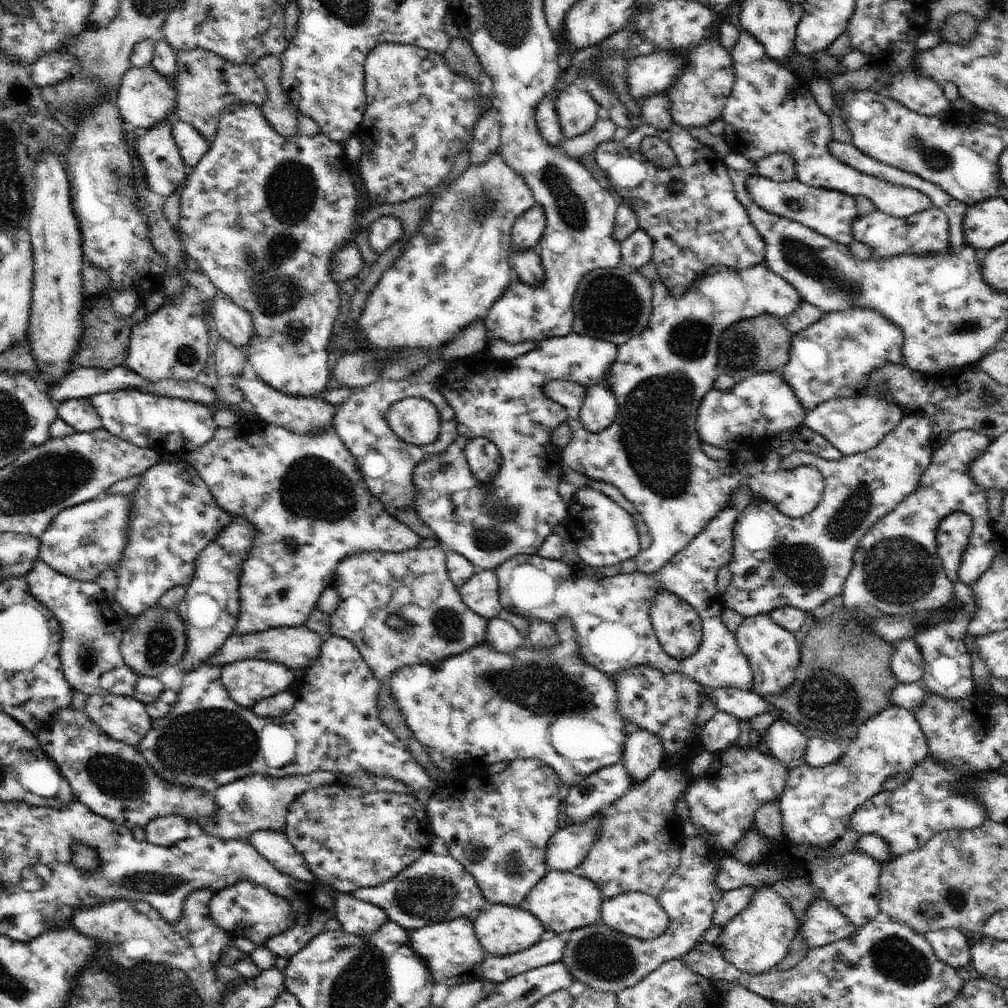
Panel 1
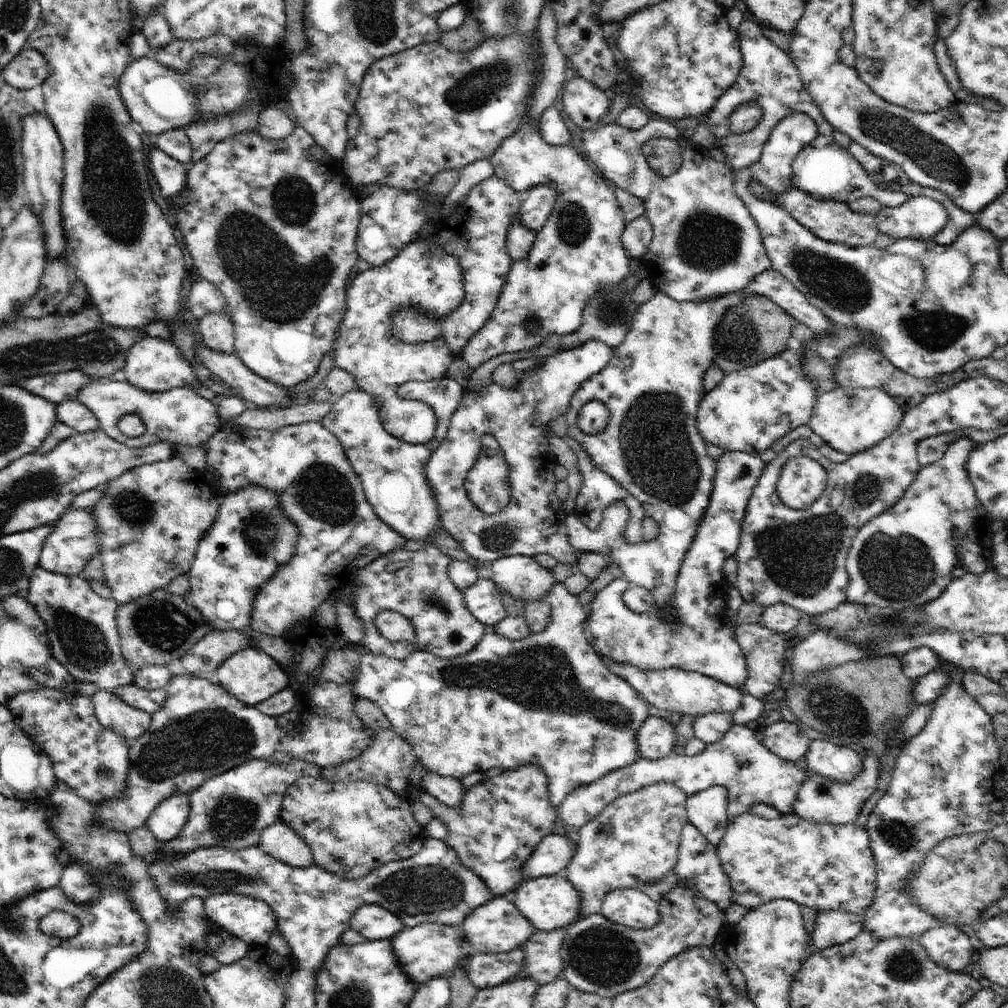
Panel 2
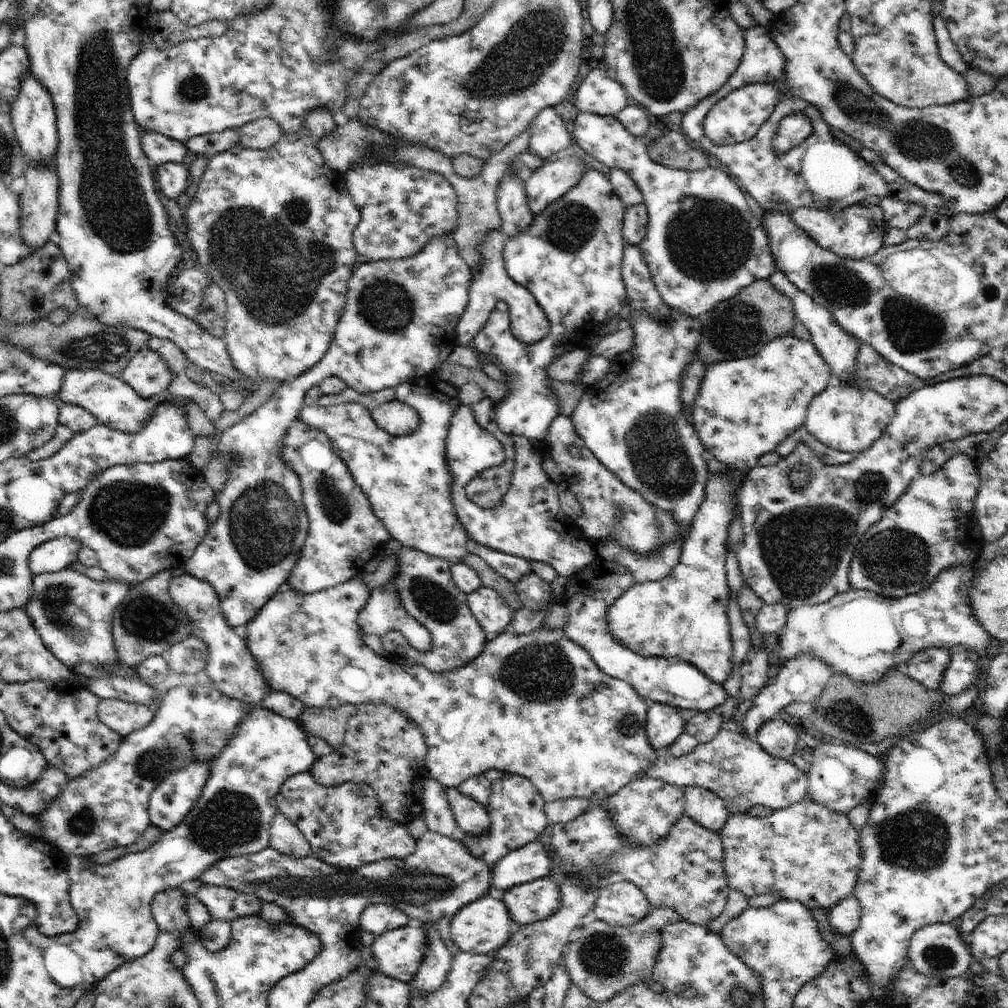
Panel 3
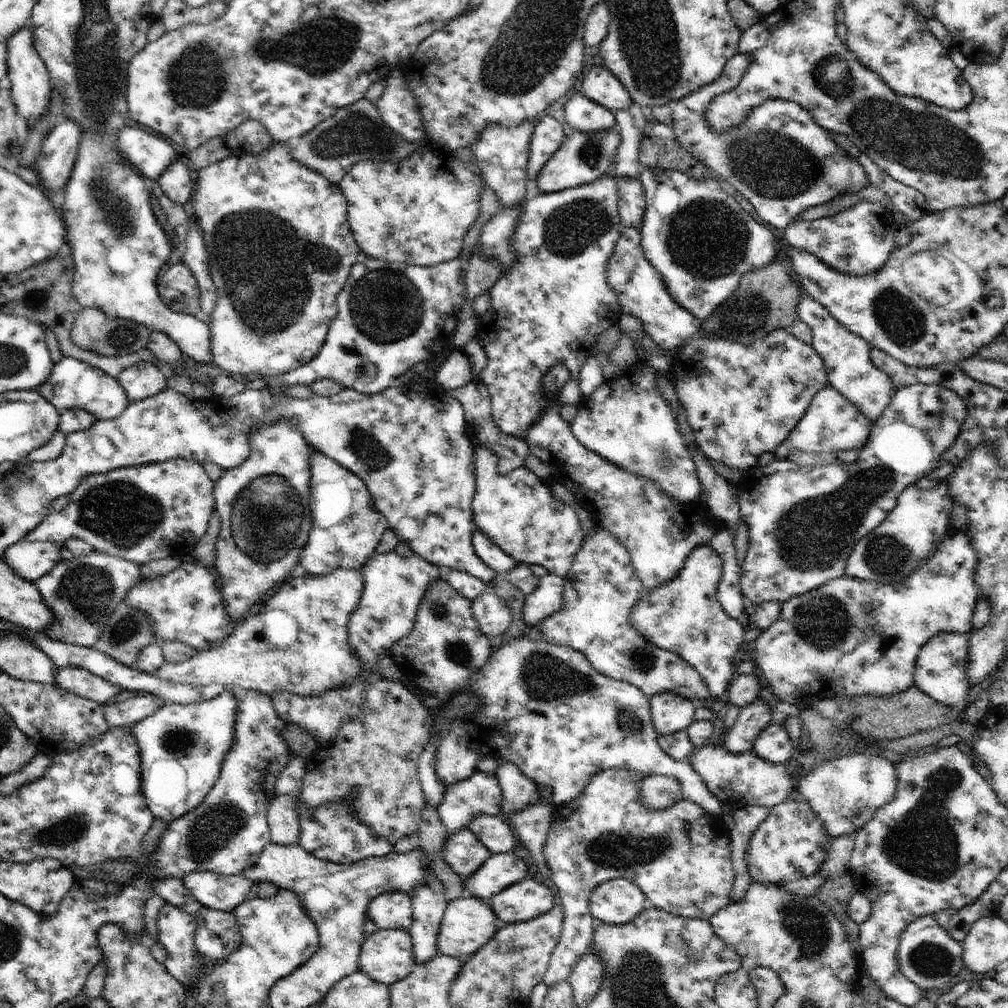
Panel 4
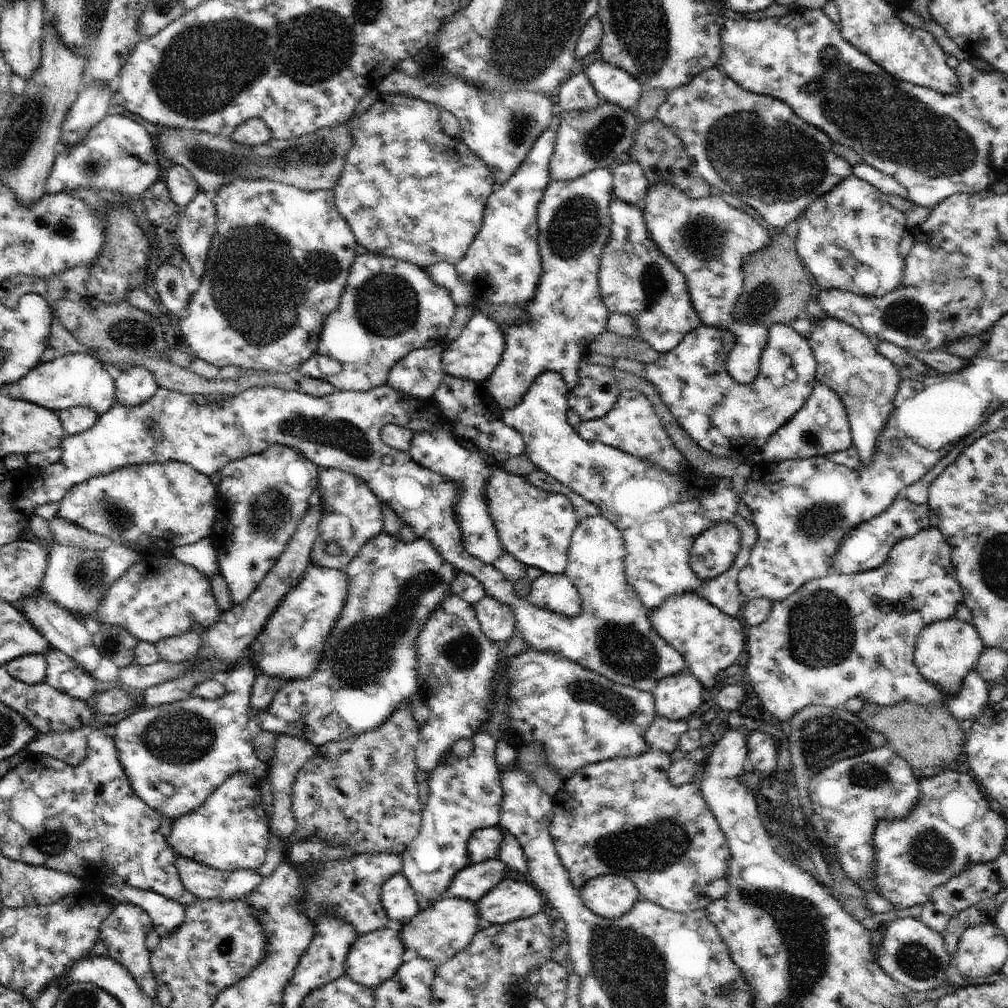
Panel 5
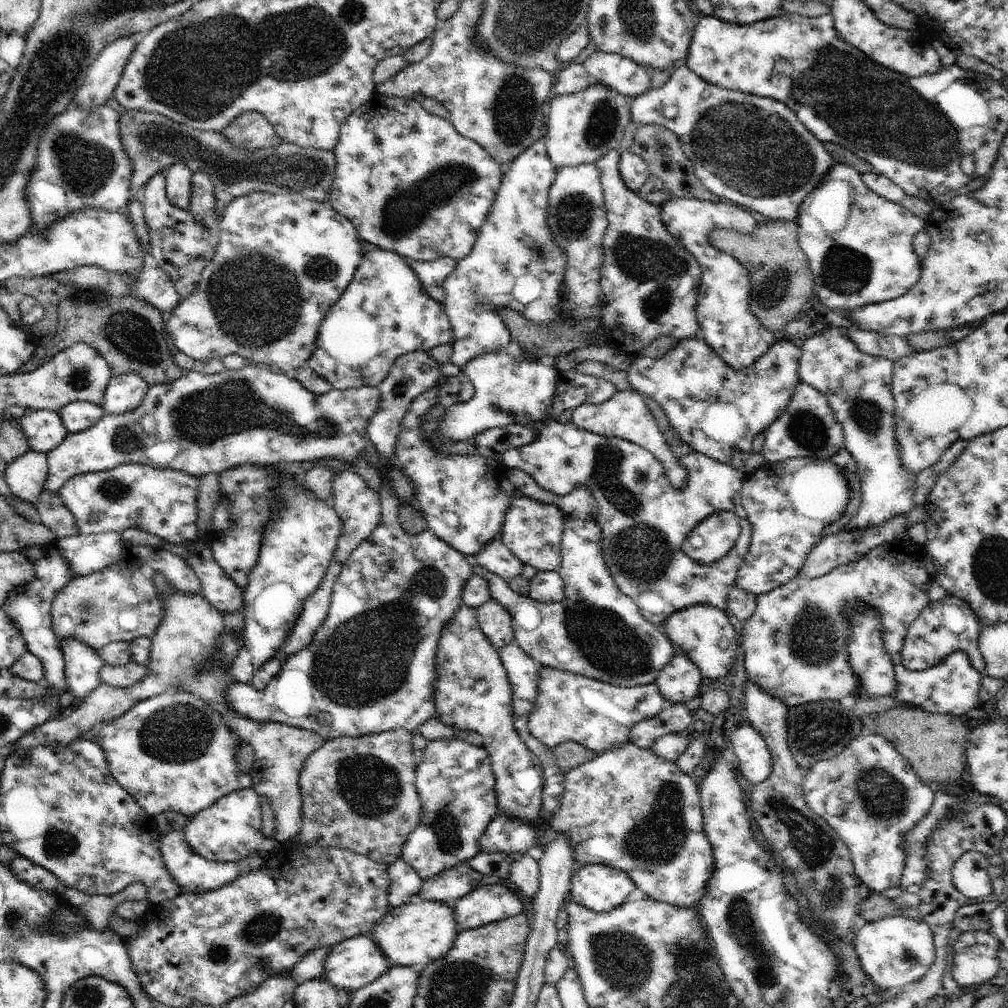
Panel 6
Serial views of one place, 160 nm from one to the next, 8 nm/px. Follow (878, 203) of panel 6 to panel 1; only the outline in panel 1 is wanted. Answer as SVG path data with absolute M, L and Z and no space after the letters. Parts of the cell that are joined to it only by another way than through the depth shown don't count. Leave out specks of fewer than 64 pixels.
M755 175L745 185L749 190L750 198L760 208L801 222L834 242L848 245L854 241L854 237L851 235L851 226L859 217L854 196L836 189L813 187L798 179L787 183L777 183Z

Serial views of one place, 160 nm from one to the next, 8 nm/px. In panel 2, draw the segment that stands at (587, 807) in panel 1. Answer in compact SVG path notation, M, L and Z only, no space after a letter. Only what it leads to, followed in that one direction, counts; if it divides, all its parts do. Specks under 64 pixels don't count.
M733 725L728 729L728 732L717 743L706 745L706 748L693 757L684 753L675 755L670 753L667 757L657 761L648 759L638 759L630 766L613 770L605 774L601 779L595 780L587 785L575 788L564 800L561 805L557 806L557 814L562 818L568 826L575 826L577 829L589 823L593 818L596 818L611 802L625 794L634 792L639 788L648 786L655 782L673 782L678 788L681 788L688 796L698 794L707 788L714 785L720 785L727 790L727 818L730 824L737 816L744 813L750 813L750 809L757 804L764 803L768 806L779 810L780 814L788 815L791 812L791 804L794 802L800 785L807 779L808 772L798 768L796 763L789 760L784 760L782 757L776 756L770 752L756 738L754 731L748 729L746 725Z

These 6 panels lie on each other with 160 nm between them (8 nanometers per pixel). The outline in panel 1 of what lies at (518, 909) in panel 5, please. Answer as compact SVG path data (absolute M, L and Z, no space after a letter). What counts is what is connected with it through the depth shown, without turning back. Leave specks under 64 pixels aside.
M548 871L546 876L542 880L539 880L536 886L532 888L522 907L536 916L546 930L552 930L557 935L597 923L598 919L601 918L601 906L603 902L601 888L593 880L577 875L572 871Z

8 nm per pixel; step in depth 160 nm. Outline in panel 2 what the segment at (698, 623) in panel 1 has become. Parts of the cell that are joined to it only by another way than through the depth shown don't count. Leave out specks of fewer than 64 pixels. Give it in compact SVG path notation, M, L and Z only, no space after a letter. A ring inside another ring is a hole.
M772 268L762 272L755 279L750 279L740 292L733 292L731 295L678 302L660 291L636 311L631 329L626 338L613 349L610 362L598 374L581 382L569 400L569 410L565 414L567 434L584 447L591 463L598 470L611 476L643 504L646 516L651 516L658 524L658 536L643 544L612 548L612 536L602 536L602 526L599 526L597 531L591 531L576 515L571 514L567 515L565 520L568 542L577 553L594 557L604 564L616 563L630 585L647 588L652 593L654 608L660 613L670 613L673 608L672 600L677 592L675 582L679 576L679 568L707 511L716 476L716 461L706 453L708 444L697 427L697 410L707 393L703 376L713 366L715 357L714 333L732 307L737 307L747 298L762 296L773 300L796 321L806 324L814 335L829 331L833 324L822 311L812 306L808 299L793 287L790 280ZM594 399L602 401L609 408L611 418L602 433L587 435L580 430L577 416L581 408ZM795 456L783 464L777 493L782 504L804 511L809 509L827 485L826 469L813 458Z

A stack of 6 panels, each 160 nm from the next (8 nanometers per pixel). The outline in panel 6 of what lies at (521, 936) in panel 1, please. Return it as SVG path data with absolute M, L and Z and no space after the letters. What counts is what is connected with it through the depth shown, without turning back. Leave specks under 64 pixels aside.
M422 901L420 904L400 904L391 908L390 912L378 920L370 936L384 952L389 967L418 967L423 968L448 954L454 946L454 938L458 936L458 922L451 904Z

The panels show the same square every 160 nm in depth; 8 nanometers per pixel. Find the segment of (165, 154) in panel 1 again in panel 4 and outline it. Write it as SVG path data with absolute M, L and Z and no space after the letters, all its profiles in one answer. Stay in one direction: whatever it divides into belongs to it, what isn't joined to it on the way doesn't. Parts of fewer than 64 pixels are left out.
M183 157L172 162L157 179L164 194L174 204L183 205L191 200L195 189L195 175Z

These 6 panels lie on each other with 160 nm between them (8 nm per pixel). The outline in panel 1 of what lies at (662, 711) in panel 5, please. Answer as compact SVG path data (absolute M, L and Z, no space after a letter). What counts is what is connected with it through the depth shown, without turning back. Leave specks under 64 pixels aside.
M637 731L626 737L620 761L623 762L623 767L626 769L627 775L634 782L632 787L642 784L655 770L661 768L664 753L661 740L648 731Z

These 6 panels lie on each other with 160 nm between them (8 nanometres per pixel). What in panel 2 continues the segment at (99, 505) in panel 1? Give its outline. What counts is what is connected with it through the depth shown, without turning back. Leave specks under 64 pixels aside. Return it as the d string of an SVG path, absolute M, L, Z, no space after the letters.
M76 509L64 513L46 537L38 564L47 571L64 576L78 576L91 558L99 554L97 524L92 509Z

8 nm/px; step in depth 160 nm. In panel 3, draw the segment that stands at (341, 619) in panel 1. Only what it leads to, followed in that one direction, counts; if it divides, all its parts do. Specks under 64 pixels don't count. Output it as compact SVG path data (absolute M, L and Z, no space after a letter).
M403 549L399 553L398 573L393 578L398 598L402 600L406 612L430 632L432 643L426 652L421 652L411 647L400 632L388 632L380 640L391 661L408 667L424 666L430 672L440 674L470 664L482 652L489 636L470 611L467 595L455 585L451 576L451 566L452 563L444 558L428 556L413 549Z

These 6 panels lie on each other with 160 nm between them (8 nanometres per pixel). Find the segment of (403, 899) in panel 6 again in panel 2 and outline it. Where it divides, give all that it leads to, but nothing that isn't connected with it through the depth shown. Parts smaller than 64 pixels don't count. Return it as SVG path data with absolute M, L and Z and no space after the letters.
M365 904L351 916L349 928L361 933L366 940L377 941L392 939L404 926L399 918L384 907Z

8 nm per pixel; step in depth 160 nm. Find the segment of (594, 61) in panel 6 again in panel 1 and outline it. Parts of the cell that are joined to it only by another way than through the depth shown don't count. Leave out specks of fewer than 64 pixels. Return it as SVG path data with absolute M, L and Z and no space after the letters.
M575 85L567 86L554 101L563 136L566 139L584 135L599 118L598 102Z

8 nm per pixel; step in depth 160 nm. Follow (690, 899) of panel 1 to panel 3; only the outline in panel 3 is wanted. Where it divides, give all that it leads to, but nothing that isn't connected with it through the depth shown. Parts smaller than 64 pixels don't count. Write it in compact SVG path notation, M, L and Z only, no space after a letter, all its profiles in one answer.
M653 908L649 916L631 926L620 927L594 920L578 928L574 932L575 935L571 937L564 956L566 968L570 972L570 981L588 998L598 1003L610 1001L610 998L618 992L638 982L648 981L654 992L662 992L662 985L651 980L652 968L656 964L656 958L662 946L660 930L666 924L674 924L680 920L678 912L670 908Z

